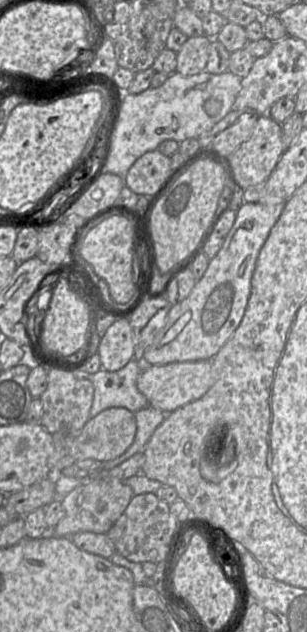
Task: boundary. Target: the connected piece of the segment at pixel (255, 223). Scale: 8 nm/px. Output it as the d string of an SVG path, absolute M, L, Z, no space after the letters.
M244 202L225 241L191 293L168 312L165 327L145 350L144 366L212 360L240 325L251 293L251 280L262 246L285 203Z

